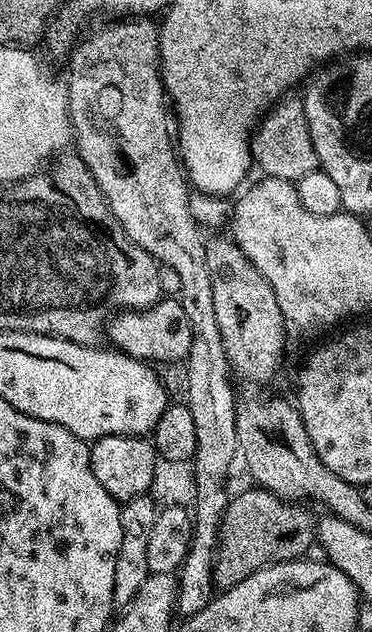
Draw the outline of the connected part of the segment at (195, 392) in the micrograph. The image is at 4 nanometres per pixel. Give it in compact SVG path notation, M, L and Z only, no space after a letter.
M130 16L125 20L110 20L107 22L110 23L108 23L107 26L100 27L95 34L88 35L86 39L83 37L81 41L73 47L72 53L69 55L69 57L71 56L70 78L67 77L65 79L65 84L66 95L68 96L68 108L70 109L72 146L75 146L73 149L76 151L76 157L88 168L88 172L92 172L92 180L96 180L96 184L100 188L100 192L104 196L108 208L114 213L116 220L124 228L128 240L132 240L132 244L144 248L144 252L148 252L154 259L161 263L162 266L173 268L180 279L180 292L176 297L178 301L182 303L184 314L188 316L188 324L192 330L190 350L187 352L184 359L184 367L186 366L186 398L184 398L184 405L188 408L188 412L192 412L192 421L196 424L196 452L192 459L195 476L195 496L192 501L190 547L186 553L186 559L184 559L176 574L178 580L178 604L176 610L179 615L189 616L200 613L202 609L209 604L210 599L216 590L214 585L214 550L218 546L218 529L222 523L222 517L226 511L226 506L231 500L231 495L229 493L226 494L226 481L230 478L230 469L234 466L234 458L236 462L236 459L240 454L238 448L238 433L236 432L236 392L234 394L233 390L230 388L232 371L230 369L230 362L227 361L226 353L224 352L224 342L220 340L220 324L216 324L216 306L212 300L212 276L208 276L208 252L206 251L208 238L205 238L205 236L202 235L202 233L204 233L203 227L200 225L198 219L195 218L192 208L190 207L192 190L188 185L188 179L184 173L184 167L180 161L179 155L176 153L175 145L172 143L171 119L170 122L166 119L166 110L168 114L168 99L166 97L166 87L162 84L162 68L158 61L159 23L146 16Z

